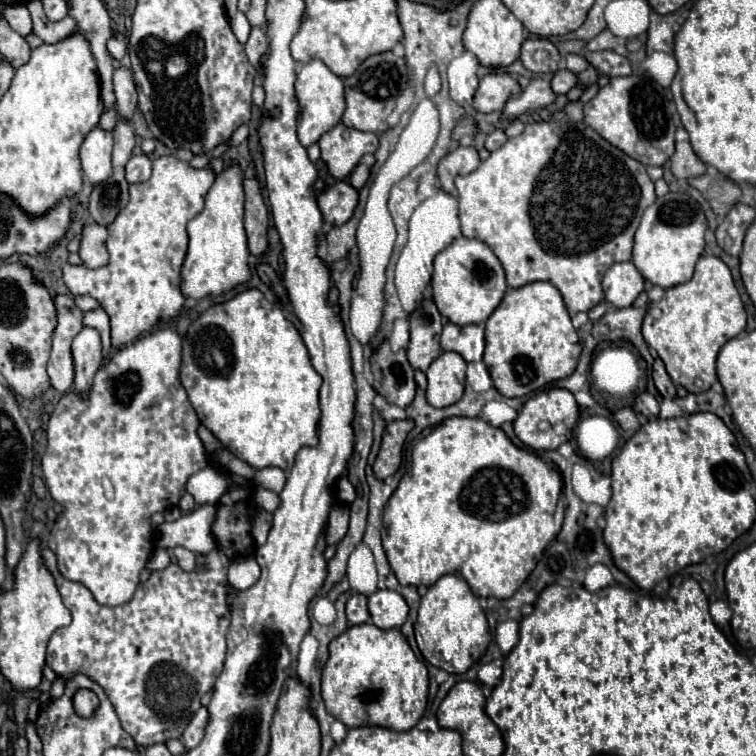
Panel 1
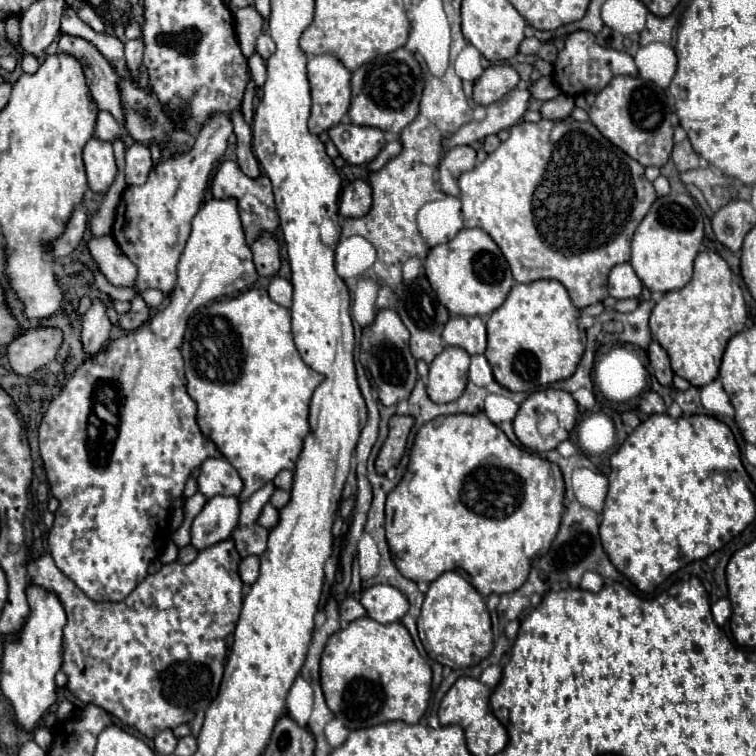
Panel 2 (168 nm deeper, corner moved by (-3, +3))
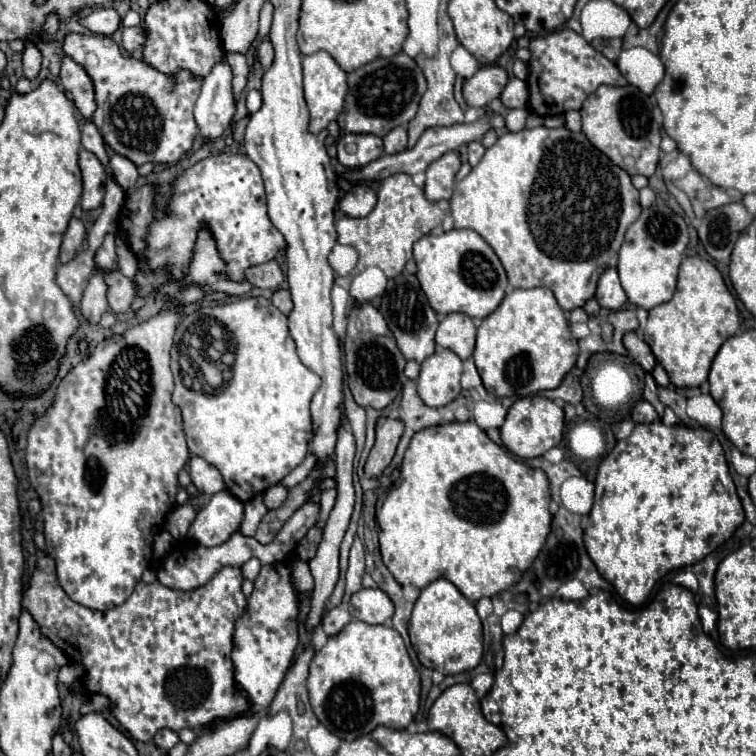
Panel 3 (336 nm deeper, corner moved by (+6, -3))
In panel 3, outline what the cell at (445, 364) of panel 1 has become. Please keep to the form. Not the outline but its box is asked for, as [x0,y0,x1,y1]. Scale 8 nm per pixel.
[418,349,462,407]

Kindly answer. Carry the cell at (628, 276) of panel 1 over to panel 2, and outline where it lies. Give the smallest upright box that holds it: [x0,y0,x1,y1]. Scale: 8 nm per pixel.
[609,263,643,299]

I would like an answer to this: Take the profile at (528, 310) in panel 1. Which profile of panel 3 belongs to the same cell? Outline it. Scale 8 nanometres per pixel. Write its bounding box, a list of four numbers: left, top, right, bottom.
[472,287,578,397]

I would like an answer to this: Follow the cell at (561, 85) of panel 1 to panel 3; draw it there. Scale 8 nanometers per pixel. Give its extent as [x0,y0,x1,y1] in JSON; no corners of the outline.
[500,79,528,109]

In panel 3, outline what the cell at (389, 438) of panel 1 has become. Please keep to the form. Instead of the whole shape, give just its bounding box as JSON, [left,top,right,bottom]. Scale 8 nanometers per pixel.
[364,417,404,477]

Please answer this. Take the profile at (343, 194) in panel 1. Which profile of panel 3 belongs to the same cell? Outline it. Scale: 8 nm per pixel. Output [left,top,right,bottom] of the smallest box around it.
[340,185,376,217]

